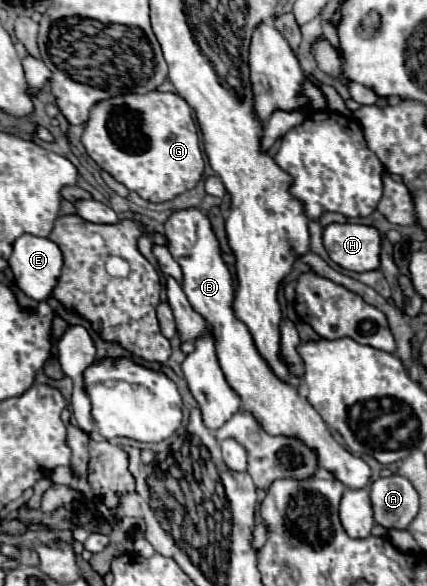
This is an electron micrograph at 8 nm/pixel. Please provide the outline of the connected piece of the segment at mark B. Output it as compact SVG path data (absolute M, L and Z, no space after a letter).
M198 208L178 210L174 212L168 222L164 224L166 238L168 238L168 250L174 256L174 260L180 264L184 272L182 288L188 298L188 302L206 318L210 334L214 334L216 354L218 362L222 366L222 372L228 380L228 384L238 392L238 396L244 402L244 408L256 416L256 420L262 424L262 428L276 436L296 436L302 438L312 450L316 450L320 466L330 470L336 480L346 484L348 488L364 488L370 478L368 464L350 454L346 448L342 448L330 434L328 426L320 418L320 414L308 404L308 400L298 394L296 388L288 386L286 382L278 380L270 366L264 362L264 358L258 354L254 340L248 332L248 328L234 316L232 312L232 298L234 298L234 282L232 274L226 268L222 260L222 252L218 246L218 240L212 232L208 216Z

